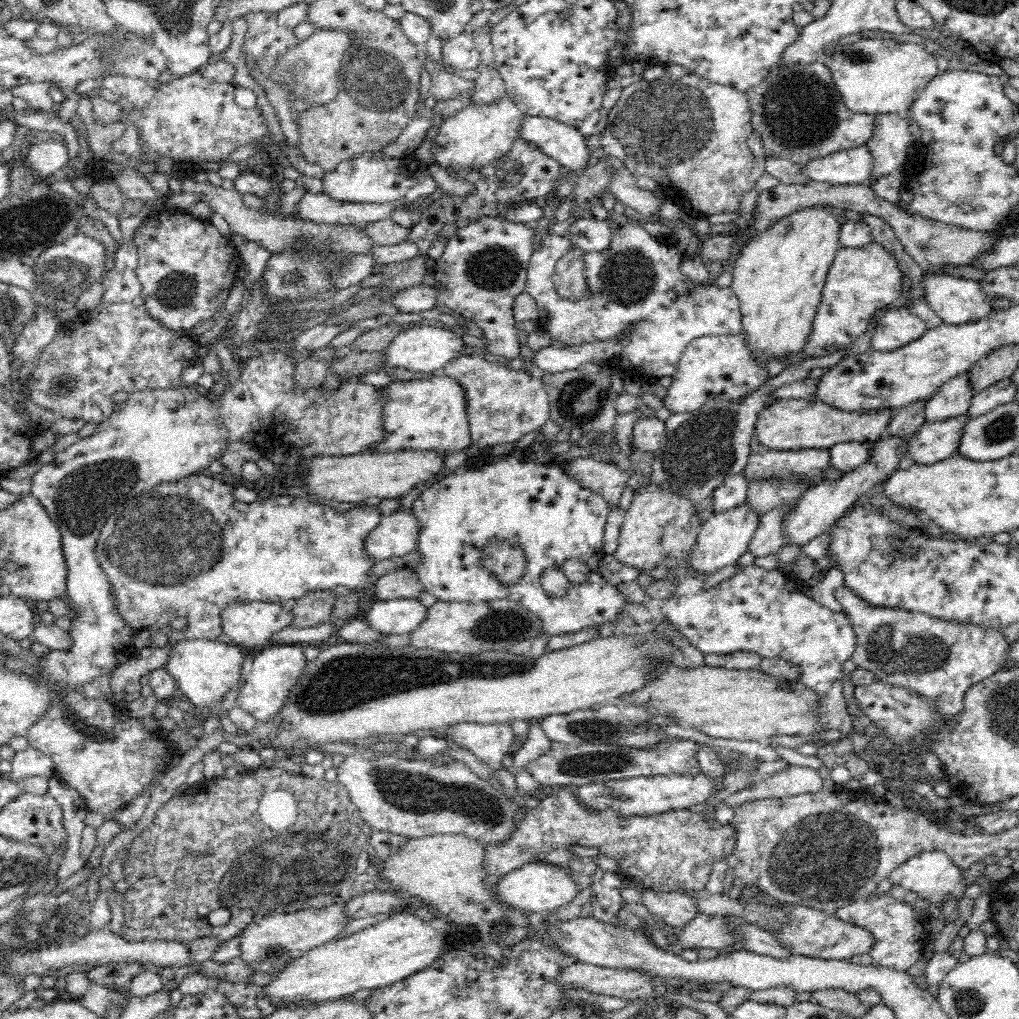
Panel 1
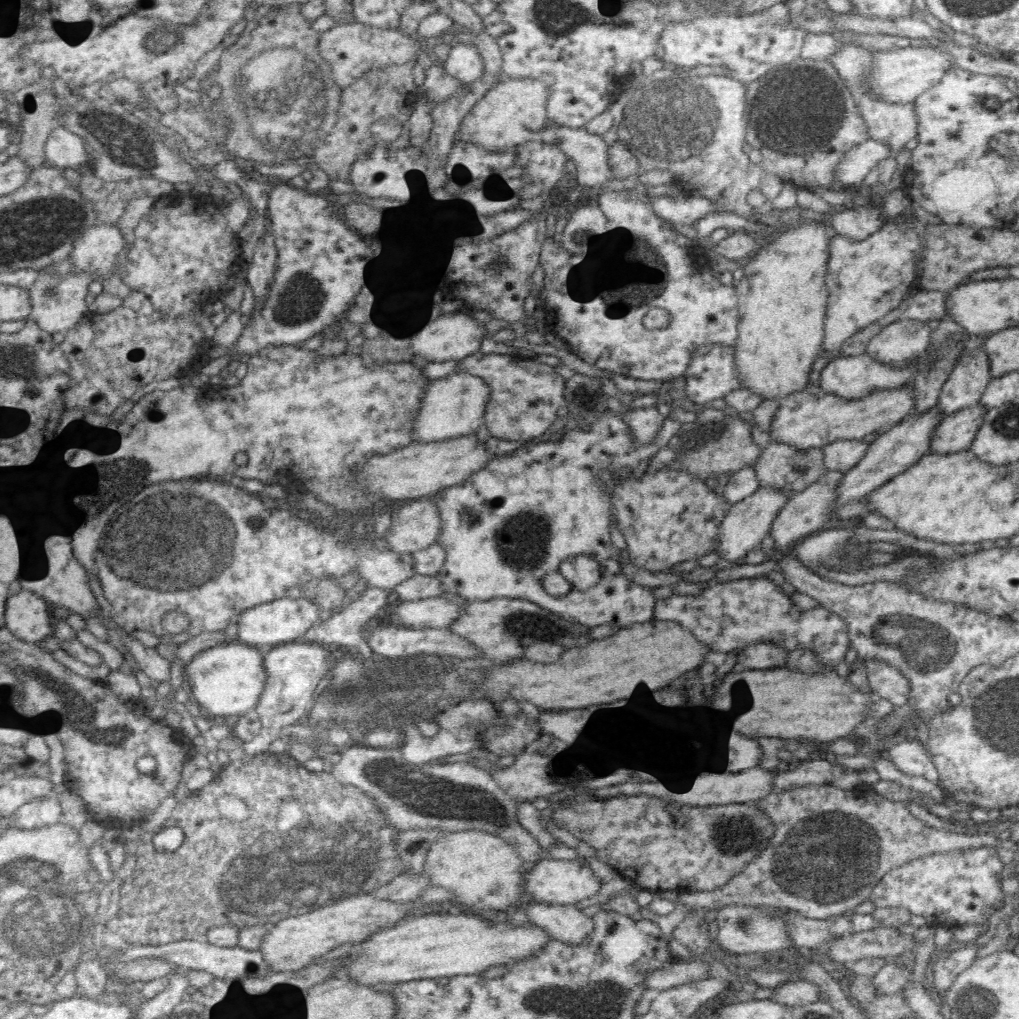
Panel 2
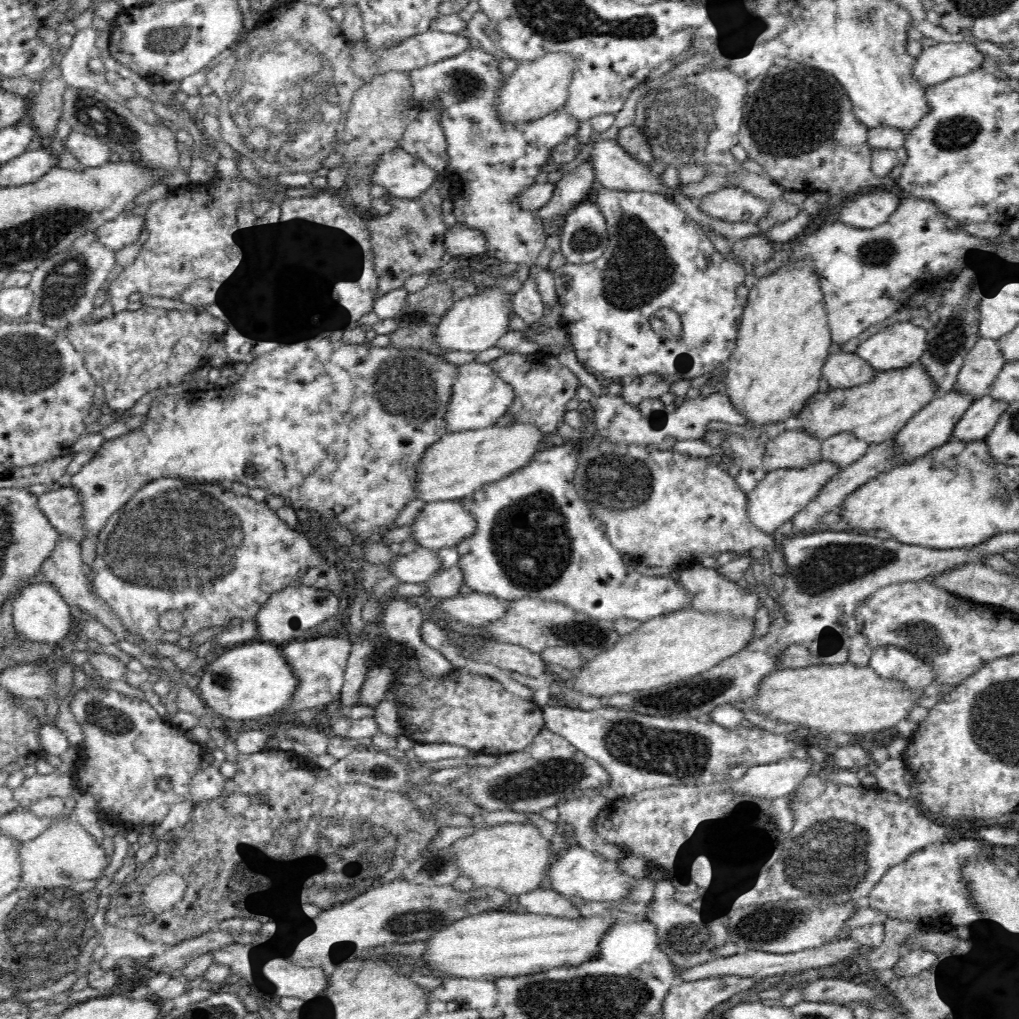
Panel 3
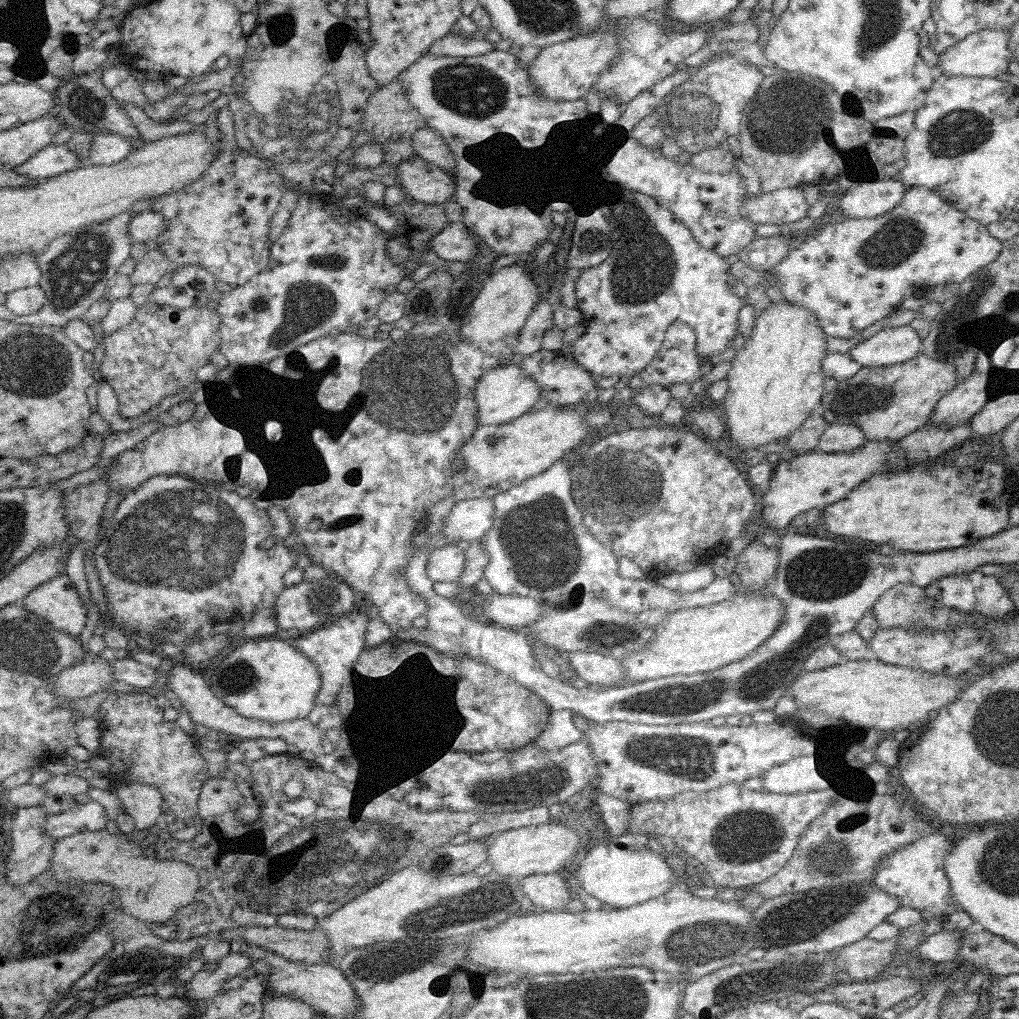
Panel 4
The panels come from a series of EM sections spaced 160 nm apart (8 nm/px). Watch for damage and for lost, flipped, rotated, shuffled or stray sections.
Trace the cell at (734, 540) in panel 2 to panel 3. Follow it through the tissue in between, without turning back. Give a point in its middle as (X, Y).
(784, 493)

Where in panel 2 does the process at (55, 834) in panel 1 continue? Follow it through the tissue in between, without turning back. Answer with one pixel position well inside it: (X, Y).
(43, 812)

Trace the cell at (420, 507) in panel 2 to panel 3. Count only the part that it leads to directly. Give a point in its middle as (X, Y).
(440, 525)

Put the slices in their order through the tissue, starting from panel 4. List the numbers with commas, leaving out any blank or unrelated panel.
4, 3, 2, 1

